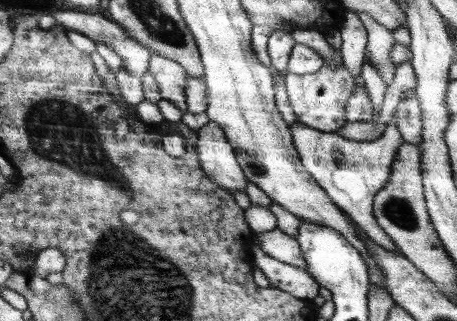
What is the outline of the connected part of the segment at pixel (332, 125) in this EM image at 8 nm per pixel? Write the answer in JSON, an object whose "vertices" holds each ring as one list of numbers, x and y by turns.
{"vertices":[[323,65,318,72,312,74,287,73,285,85,296,120,324,133,335,133,347,123,347,104,354,92,355,80,344,65]]}

